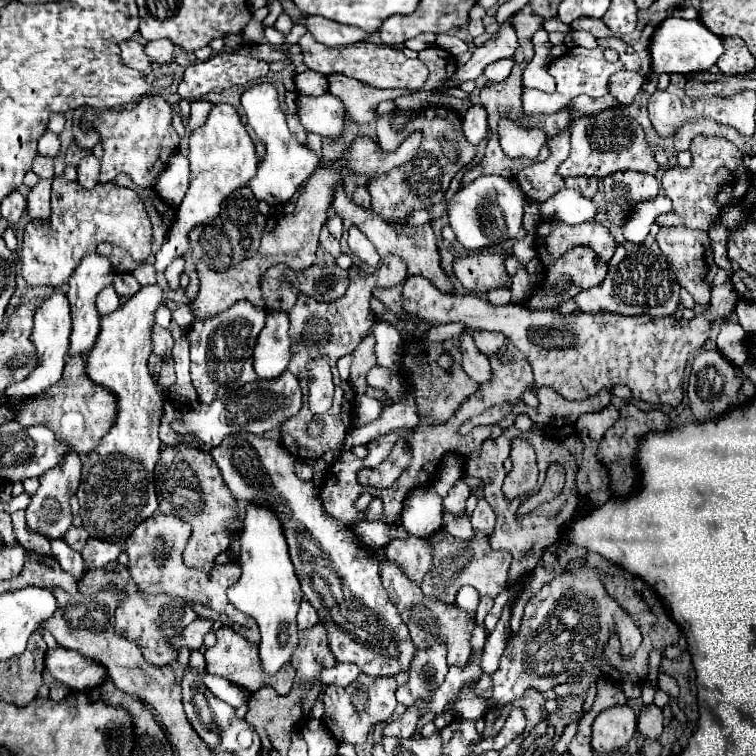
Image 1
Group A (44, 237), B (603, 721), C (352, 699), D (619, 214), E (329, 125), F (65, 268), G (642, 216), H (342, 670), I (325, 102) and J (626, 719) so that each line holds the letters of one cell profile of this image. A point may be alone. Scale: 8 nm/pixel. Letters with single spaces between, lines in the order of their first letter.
A F
B J
C
D
E I
G
H

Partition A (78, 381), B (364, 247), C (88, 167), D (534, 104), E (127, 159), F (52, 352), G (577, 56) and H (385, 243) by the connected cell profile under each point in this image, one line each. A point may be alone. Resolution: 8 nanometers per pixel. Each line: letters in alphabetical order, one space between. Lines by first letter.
A
B
C
D G
E
F
H

